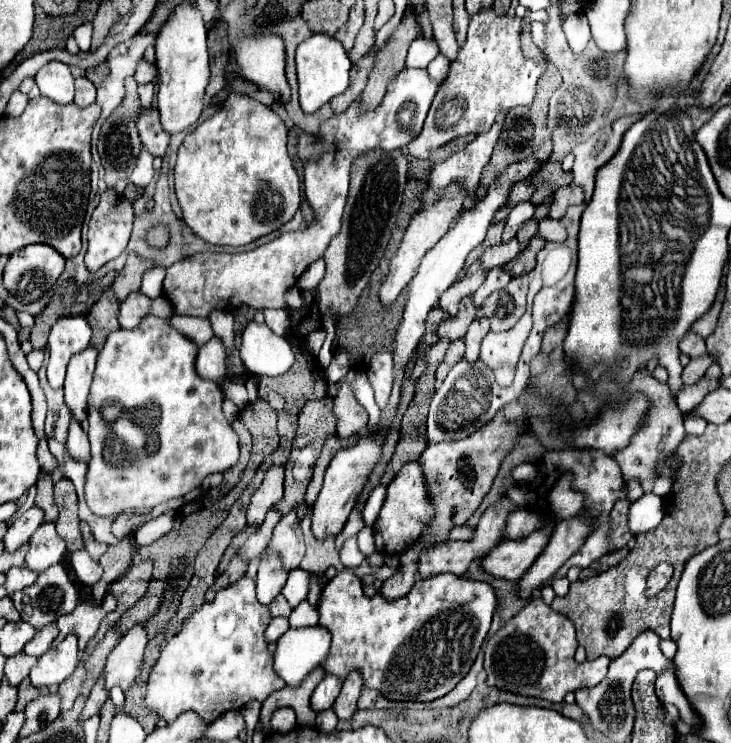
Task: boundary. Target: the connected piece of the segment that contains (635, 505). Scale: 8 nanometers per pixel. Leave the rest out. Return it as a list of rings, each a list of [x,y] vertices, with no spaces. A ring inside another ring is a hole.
[[[646,492],[642,498],[630,504],[628,528],[632,536],[638,536],[642,532],[654,530],[660,524],[662,516],[664,516],[664,498],[652,492]]]

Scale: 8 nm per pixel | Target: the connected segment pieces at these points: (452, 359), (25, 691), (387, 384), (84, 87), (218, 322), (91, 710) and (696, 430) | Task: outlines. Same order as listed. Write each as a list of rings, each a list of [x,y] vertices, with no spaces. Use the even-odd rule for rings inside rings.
[[[456,340],[456,342],[450,344],[450,348],[448,348],[444,360],[442,360],[442,364],[436,370],[436,384],[440,384],[444,380],[444,376],[448,374],[448,370],[454,364],[458,364],[462,358],[464,358],[464,340]]]
[[[26,678],[26,680],[20,684],[20,688],[18,688],[18,704],[16,704],[16,710],[18,710],[18,712],[24,712],[26,704],[32,702],[32,700],[36,700],[38,696],[42,696],[42,690],[36,688],[36,686],[32,686],[30,680]]]
[[[380,352],[372,358],[370,368],[368,368],[368,380],[374,388],[376,394],[376,402],[380,408],[386,406],[390,390],[392,390],[392,356],[390,352]]]
[[[86,76],[76,78],[76,98],[74,98],[74,104],[84,108],[84,106],[88,106],[92,102],[96,102],[96,86]]]
[[[210,312],[208,314],[208,320],[212,324],[212,330],[214,334],[220,338],[220,340],[226,340],[226,354],[230,354],[232,350],[232,344],[234,344],[234,318],[230,312]]]
[[[100,678],[100,680],[94,684],[94,688],[92,688],[92,692],[90,692],[88,700],[86,700],[86,706],[84,706],[82,714],[80,714],[80,722],[84,724],[84,722],[86,722],[90,716],[98,714],[98,712],[102,710],[102,706],[104,706],[106,698],[108,698],[108,692],[104,692],[104,686],[102,686],[102,678]]]
[[[698,414],[686,416],[686,432],[688,434],[700,434],[700,432],[704,432],[704,428],[706,428],[706,422]]]

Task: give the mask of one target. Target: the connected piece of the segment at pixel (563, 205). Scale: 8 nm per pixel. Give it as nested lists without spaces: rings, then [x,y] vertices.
[[[570,184],[570,186],[562,186],[558,188],[554,194],[552,194],[552,204],[550,204],[550,212],[548,212],[548,218],[552,220],[560,220],[566,212],[568,206],[572,204],[582,204],[584,202],[584,194],[582,194],[582,188]]]

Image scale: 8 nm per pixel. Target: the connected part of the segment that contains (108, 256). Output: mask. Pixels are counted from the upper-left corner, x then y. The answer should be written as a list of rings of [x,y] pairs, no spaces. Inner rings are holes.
[[[106,190],[100,198],[100,204],[96,206],[92,218],[90,218],[90,232],[88,232],[88,252],[86,252],[86,268],[94,274],[110,260],[118,258],[128,244],[130,232],[132,232],[132,218],[134,208],[128,200],[120,198],[116,190]]]

